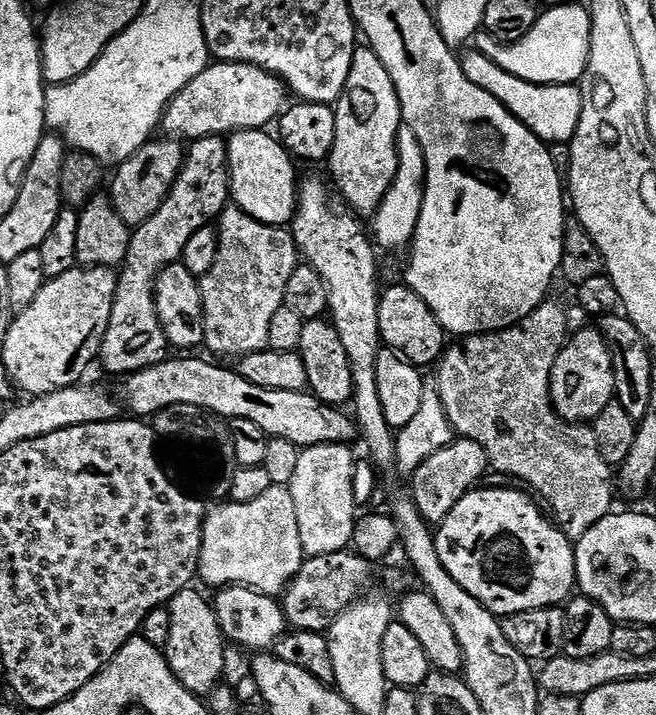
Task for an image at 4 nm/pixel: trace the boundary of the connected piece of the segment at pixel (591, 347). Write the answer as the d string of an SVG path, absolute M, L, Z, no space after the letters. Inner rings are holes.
M595 327L584 328L560 349L552 363L548 394L556 415L573 422L591 422L606 405L613 403L613 368L610 349Z

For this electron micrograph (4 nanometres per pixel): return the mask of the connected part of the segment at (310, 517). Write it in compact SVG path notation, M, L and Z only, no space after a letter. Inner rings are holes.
M319 444L299 453L288 492L296 492L294 514L305 557L343 552L352 544L358 505L354 498L354 470L358 463L346 444Z

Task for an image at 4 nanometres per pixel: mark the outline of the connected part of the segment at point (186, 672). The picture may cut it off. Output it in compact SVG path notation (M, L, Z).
M192 586L183 588L178 594L174 594L172 600L168 601L166 607L170 614L170 638L162 651L164 657L168 659L170 670L178 678L178 682L182 682L182 686L186 686L188 692L193 692L196 696L204 698L215 692L221 683L220 675L224 672L224 647L226 647L226 641L222 630L218 626L216 610L210 603L209 597L207 600L202 593L195 592L194 589L195 587Z

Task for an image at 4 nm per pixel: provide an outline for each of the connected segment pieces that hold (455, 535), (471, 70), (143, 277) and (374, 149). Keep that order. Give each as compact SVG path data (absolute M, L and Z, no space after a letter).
M483 488L464 495L458 506L454 506L454 510L450 510L448 517L440 521L435 529L438 558L450 578L454 578L462 590L478 598L478 602L482 602L497 618L518 614L522 610L563 605L577 587L576 549L573 541L545 515L541 505L531 495L528 497L512 488Z
M471 50L461 57L463 73L474 86L486 90L513 116L516 116L536 137L544 143L555 146L571 143L581 118L583 96L573 84L534 84L502 70L492 59L477 50Z
M207 136L201 140L191 141L190 147L187 149L183 168L177 174L176 181L172 184L172 189L170 194L162 202L162 206L149 218L146 222L142 222L133 231L132 237L130 238L130 250L126 250L126 258L123 264L120 265L118 269L118 275L116 277L116 297L114 298L114 306L110 310L110 322L106 326L106 334L104 335L104 341L100 347L100 355L98 357L99 363L102 365L104 363L104 368L108 372L124 372L123 374L131 374L134 372L141 372L144 368L149 368L155 364L160 364L169 355L170 345L164 336L164 331L160 325L160 319L156 313L156 279L160 276L160 272L167 264L175 264L184 255L184 250L186 248L186 242L190 242L190 237L194 234L198 234L198 230L209 227L219 217L220 213L224 211L225 208L229 207L230 204L230 173L228 171L228 145L226 143L224 136Z
M357 47L344 92L334 107L334 146L326 161L327 175L339 199L353 213L371 217L379 210L398 174L396 140L402 127L396 87L390 82L390 74L386 74L386 66L382 66L371 48Z

